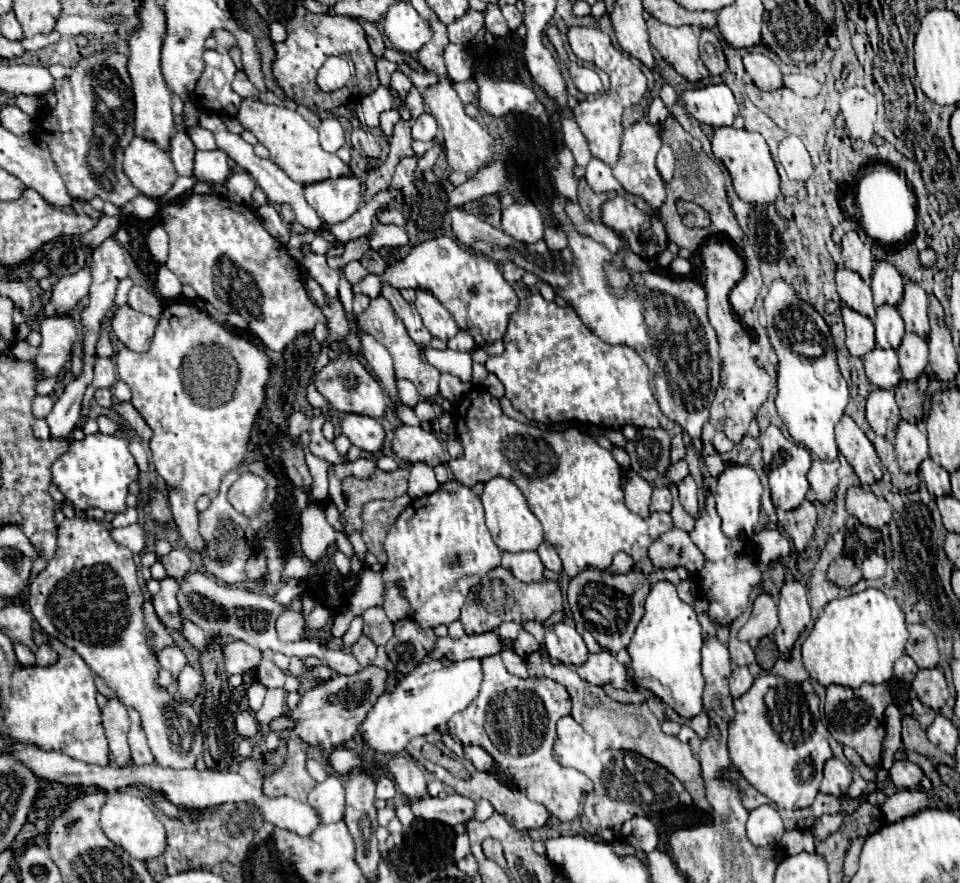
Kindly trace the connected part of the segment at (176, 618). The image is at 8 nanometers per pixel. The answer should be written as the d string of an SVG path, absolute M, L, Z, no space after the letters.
M166 578L162 582L162 588L156 596L152 596L156 614L160 618L160 622L174 630L174 632L182 632L182 618L178 614L178 602L176 602L176 590L178 590L178 582L172 578Z

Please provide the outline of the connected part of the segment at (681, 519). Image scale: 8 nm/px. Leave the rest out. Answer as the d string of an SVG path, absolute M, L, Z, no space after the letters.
M671 486L669 488L672 499L672 520L674 520L674 526L676 528L680 528L680 530L686 530L686 532L692 532L692 528L694 528L694 518L680 506L680 502L678 502L678 489L677 486Z

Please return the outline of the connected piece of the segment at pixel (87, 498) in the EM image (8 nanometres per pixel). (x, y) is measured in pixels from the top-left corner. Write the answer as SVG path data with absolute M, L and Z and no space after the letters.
M102 432L84 436L84 440L72 440L68 452L64 452L52 464L52 482L64 494L68 502L78 510L100 508L104 512L126 512L128 486L138 480L138 466L128 450L128 442L118 436L106 436Z

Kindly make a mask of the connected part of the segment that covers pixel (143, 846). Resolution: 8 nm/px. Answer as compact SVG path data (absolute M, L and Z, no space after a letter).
M116 792L116 794L108 796L108 800L102 808L100 828L116 846L124 848L130 856L134 856L142 862L152 860L166 850L166 830L164 830L162 822L158 820L158 816L152 812L152 808L140 796L134 796L128 792Z

